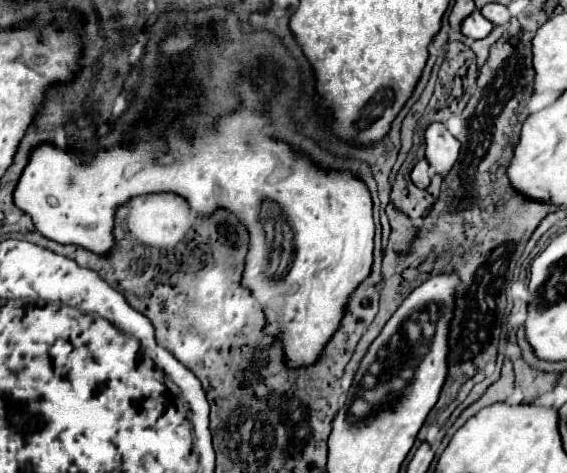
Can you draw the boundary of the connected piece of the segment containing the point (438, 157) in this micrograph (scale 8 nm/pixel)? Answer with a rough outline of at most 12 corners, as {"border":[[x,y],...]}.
{"border":[[443,123],[425,131],[427,161],[447,175],[459,155],[459,141]]}

